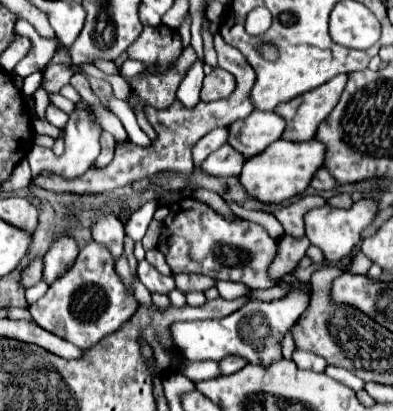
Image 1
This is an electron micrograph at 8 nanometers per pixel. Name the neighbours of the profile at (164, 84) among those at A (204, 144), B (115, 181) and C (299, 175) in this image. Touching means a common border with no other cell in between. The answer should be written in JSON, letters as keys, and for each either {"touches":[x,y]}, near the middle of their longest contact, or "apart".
{"A":"apart","B":{"touches":[158,109]},"C":"apart"}

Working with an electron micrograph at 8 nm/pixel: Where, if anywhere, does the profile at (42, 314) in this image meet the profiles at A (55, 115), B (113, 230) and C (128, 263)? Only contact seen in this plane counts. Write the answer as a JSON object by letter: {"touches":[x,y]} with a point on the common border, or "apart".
{"A":"apart","B":{"touches":[105,248]},"C":{"touches":[120,278]}}

